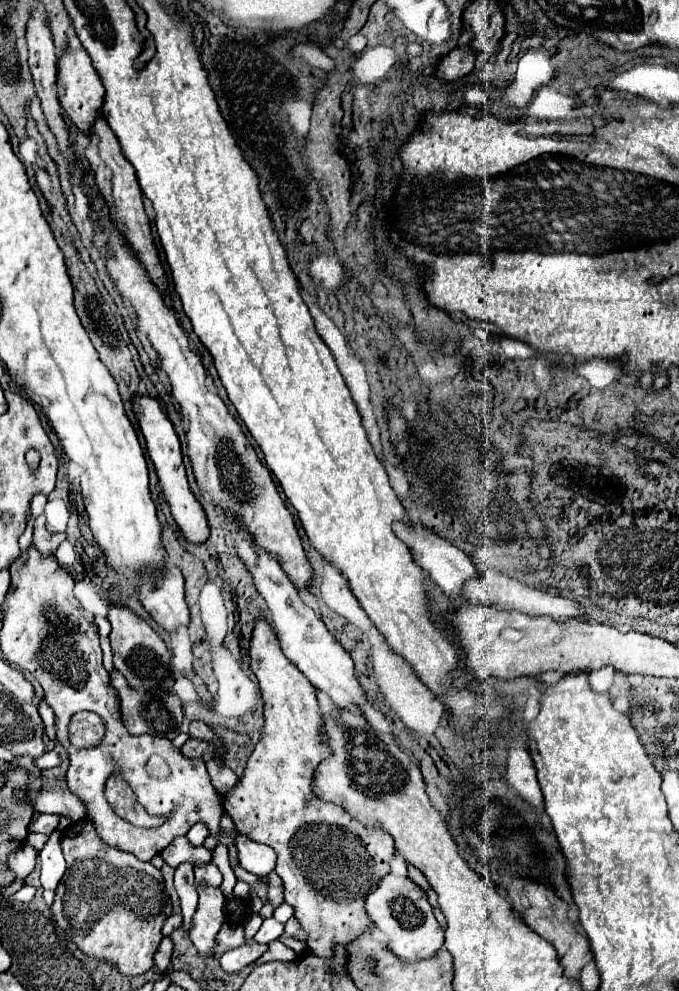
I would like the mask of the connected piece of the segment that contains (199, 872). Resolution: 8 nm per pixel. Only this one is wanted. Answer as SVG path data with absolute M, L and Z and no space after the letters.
M208 863L206 867L196 867L196 879L198 879L198 885L204 881L206 885L220 887L222 883L222 875L214 863Z

